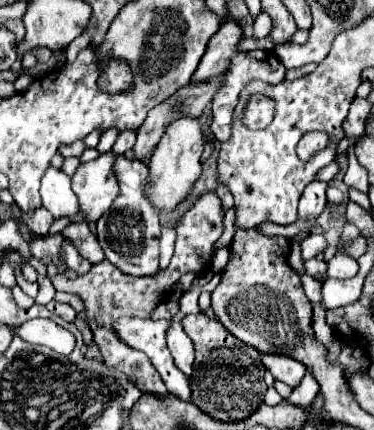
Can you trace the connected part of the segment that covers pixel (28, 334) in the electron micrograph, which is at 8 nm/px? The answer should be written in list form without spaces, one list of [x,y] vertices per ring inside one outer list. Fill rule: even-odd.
[[[35,318],[23,322],[23,340],[27,340],[29,344],[47,346],[61,356],[71,354],[75,348],[75,336],[47,318]]]

